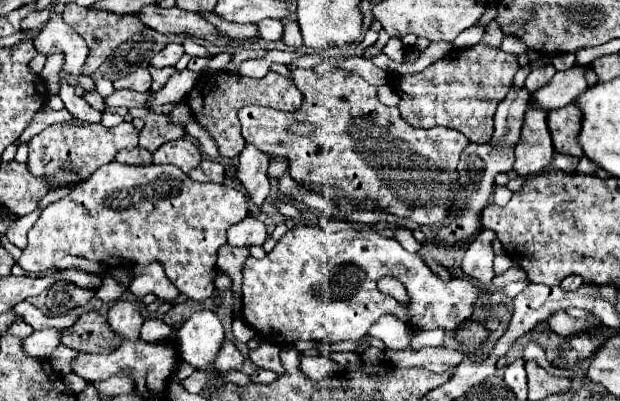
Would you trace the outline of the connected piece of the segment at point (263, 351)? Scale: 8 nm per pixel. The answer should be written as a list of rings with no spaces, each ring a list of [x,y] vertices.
[[[261,342],[259,348],[255,350],[249,350],[249,358],[255,366],[259,368],[267,368],[267,370],[273,370],[277,374],[283,374],[283,366],[281,366],[281,360],[279,360],[279,346],[277,344],[271,344],[271,342]]]

